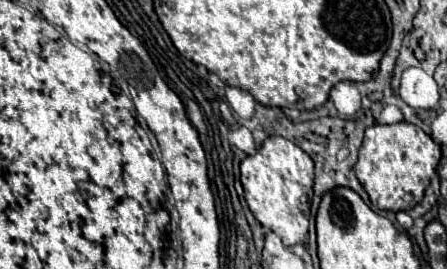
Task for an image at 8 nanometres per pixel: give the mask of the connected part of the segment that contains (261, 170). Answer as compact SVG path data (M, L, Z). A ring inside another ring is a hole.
M270 136L264 140L260 150L246 156L240 162L240 182L244 188L244 198L254 218L278 234L284 246L294 246L306 240L308 218L310 218L310 196L314 184L314 162L308 158L300 146L282 138Z

